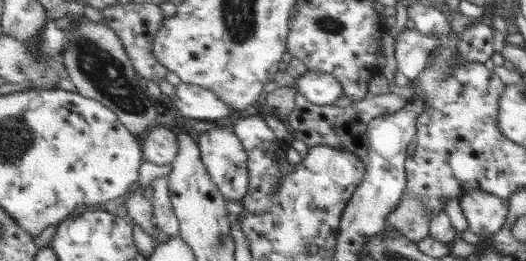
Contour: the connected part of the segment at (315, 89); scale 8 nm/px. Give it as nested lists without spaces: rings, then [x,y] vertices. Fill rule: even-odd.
[[[307,71],[295,81],[295,91],[299,91],[307,101],[315,105],[331,105],[343,97],[343,85],[335,75],[321,71]]]

